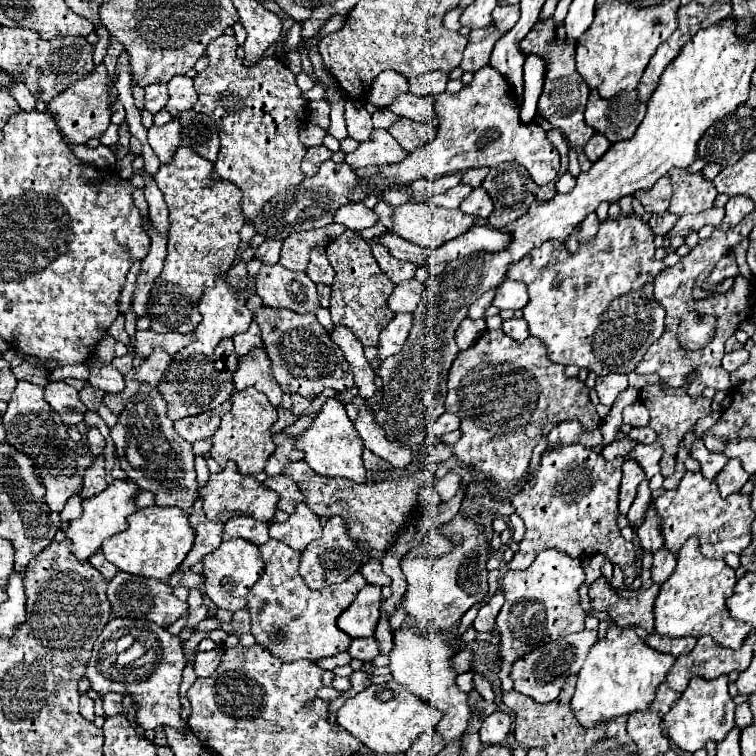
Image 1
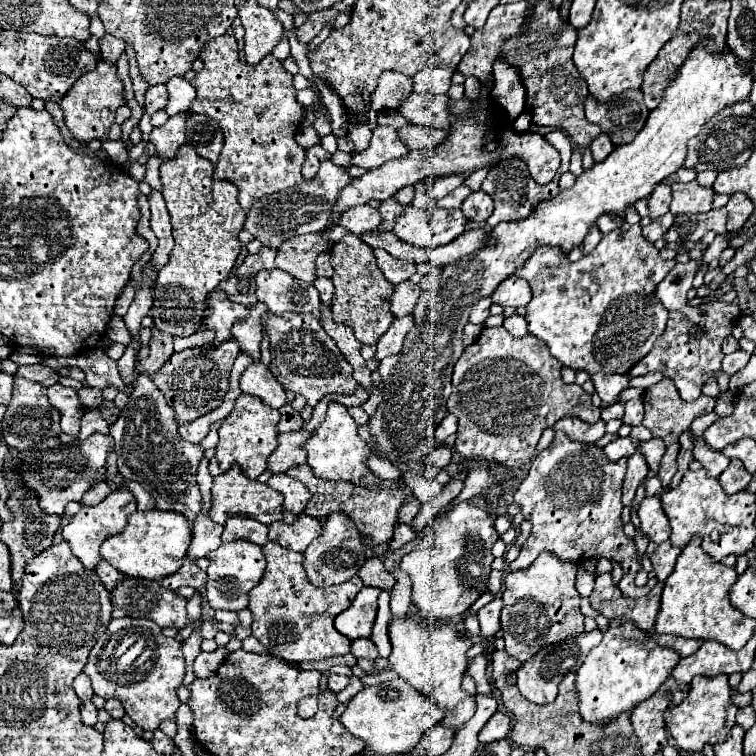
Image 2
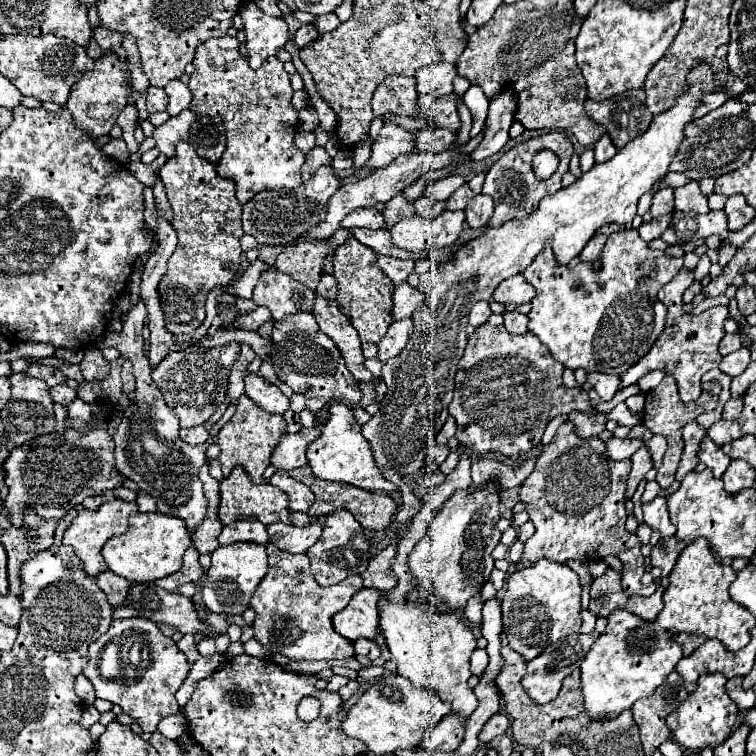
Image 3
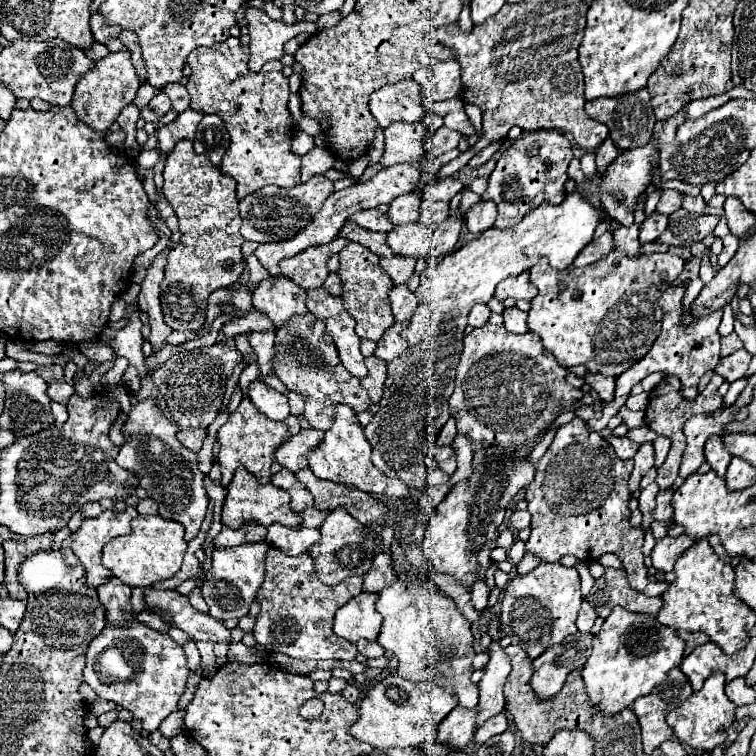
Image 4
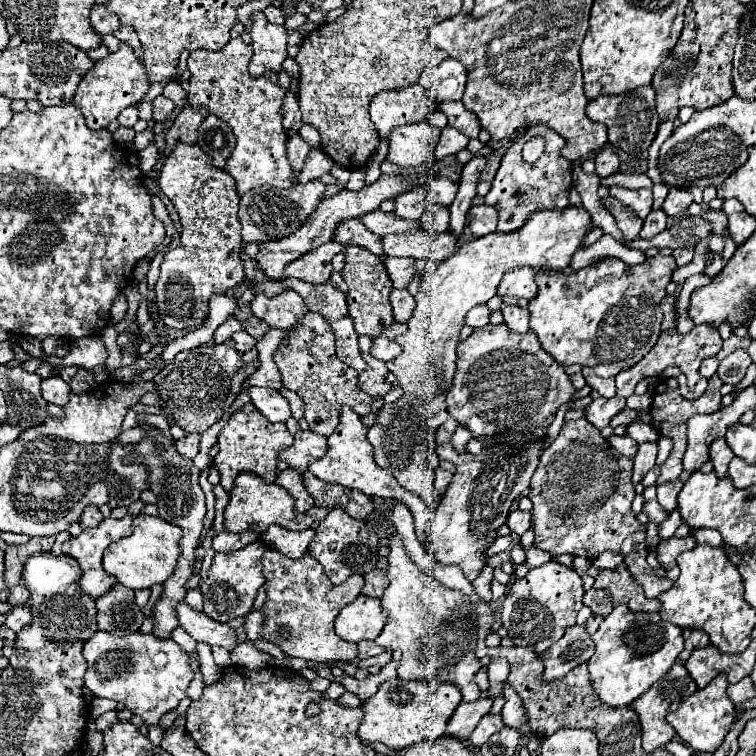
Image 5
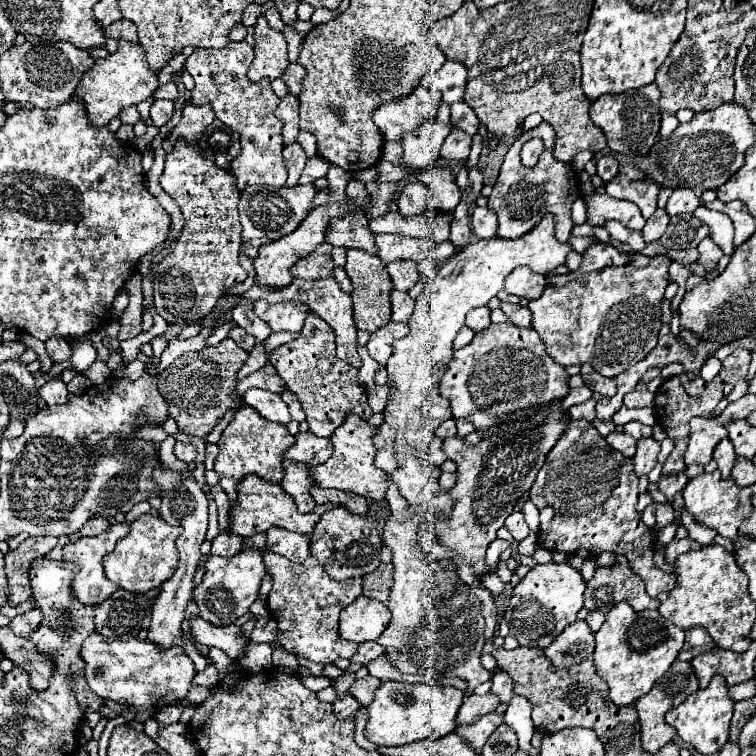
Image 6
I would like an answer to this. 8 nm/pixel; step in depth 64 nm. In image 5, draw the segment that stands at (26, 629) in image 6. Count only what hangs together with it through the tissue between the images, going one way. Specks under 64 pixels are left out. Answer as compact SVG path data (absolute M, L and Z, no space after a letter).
M14 606L10 614L6 614L6 628L12 628L14 632L20 632L24 626L32 622L32 612L28 606Z

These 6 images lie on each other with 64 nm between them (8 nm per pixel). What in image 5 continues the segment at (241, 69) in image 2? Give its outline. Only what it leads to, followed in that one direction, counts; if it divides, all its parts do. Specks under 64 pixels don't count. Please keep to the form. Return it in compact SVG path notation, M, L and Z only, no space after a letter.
M232 38L222 50L194 50L188 58L188 70L192 74L190 78L190 92L188 92L188 104L190 106L204 106L210 110L210 114L224 120L232 132L236 134L236 148L232 156L228 158L224 170L234 176L238 194L244 194L252 188L270 184L276 188L290 188L292 186L292 168L286 158L286 134L282 128L282 100L286 96L286 90L276 84L276 74L262 74L260 78L248 76L248 62L250 62L250 44L244 44L242 38Z

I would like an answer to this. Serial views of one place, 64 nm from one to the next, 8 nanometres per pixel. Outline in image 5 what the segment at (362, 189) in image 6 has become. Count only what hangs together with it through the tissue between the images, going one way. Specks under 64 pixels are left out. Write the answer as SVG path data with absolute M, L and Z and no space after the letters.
M364 168L354 170L354 172L352 172L352 176L350 176L350 182L346 184L346 190L356 192L358 188L364 188L364 174L366 174L366 170L364 170Z

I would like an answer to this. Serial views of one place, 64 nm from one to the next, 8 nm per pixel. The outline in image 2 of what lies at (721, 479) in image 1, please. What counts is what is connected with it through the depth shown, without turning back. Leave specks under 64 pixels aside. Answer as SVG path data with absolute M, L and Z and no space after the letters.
M730 460L730 466L722 472L722 476L718 480L720 480L724 492L736 494L748 486L748 482L752 480L752 474L744 468L744 464L740 464L740 460Z

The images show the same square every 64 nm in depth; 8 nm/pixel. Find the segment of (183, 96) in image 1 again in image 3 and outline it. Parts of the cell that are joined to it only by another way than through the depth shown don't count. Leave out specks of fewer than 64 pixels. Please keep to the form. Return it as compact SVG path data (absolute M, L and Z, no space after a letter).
M172 80L168 82L168 86L164 86L168 98L170 98L170 104L168 104L168 114L170 116L178 116L182 110L186 110L192 102L192 94L190 94L190 88L180 82L180 80Z

